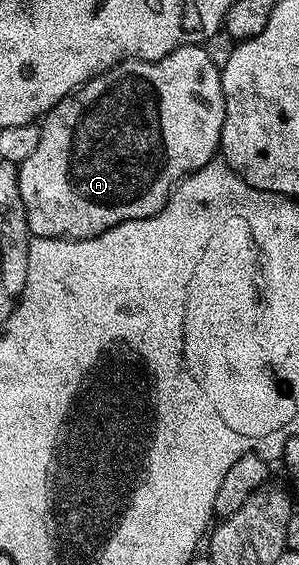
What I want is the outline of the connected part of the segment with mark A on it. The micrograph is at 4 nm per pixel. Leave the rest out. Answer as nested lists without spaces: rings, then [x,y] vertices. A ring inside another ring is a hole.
[[[206,46],[178,47],[173,53],[152,63],[140,59],[129,59],[125,63],[118,63],[113,70],[98,75],[96,79],[90,79],[84,87],[80,87],[71,95],[66,95],[55,108],[47,112],[39,129],[41,141],[37,141],[37,149],[33,149],[33,154],[18,164],[19,188],[21,201],[25,201],[28,232],[36,239],[96,239],[101,233],[125,221],[153,217],[167,204],[176,185],[182,179],[186,179],[188,175],[192,175],[197,169],[201,169],[216,158],[221,141],[221,125],[224,121],[223,76],[220,67],[209,61]]]

